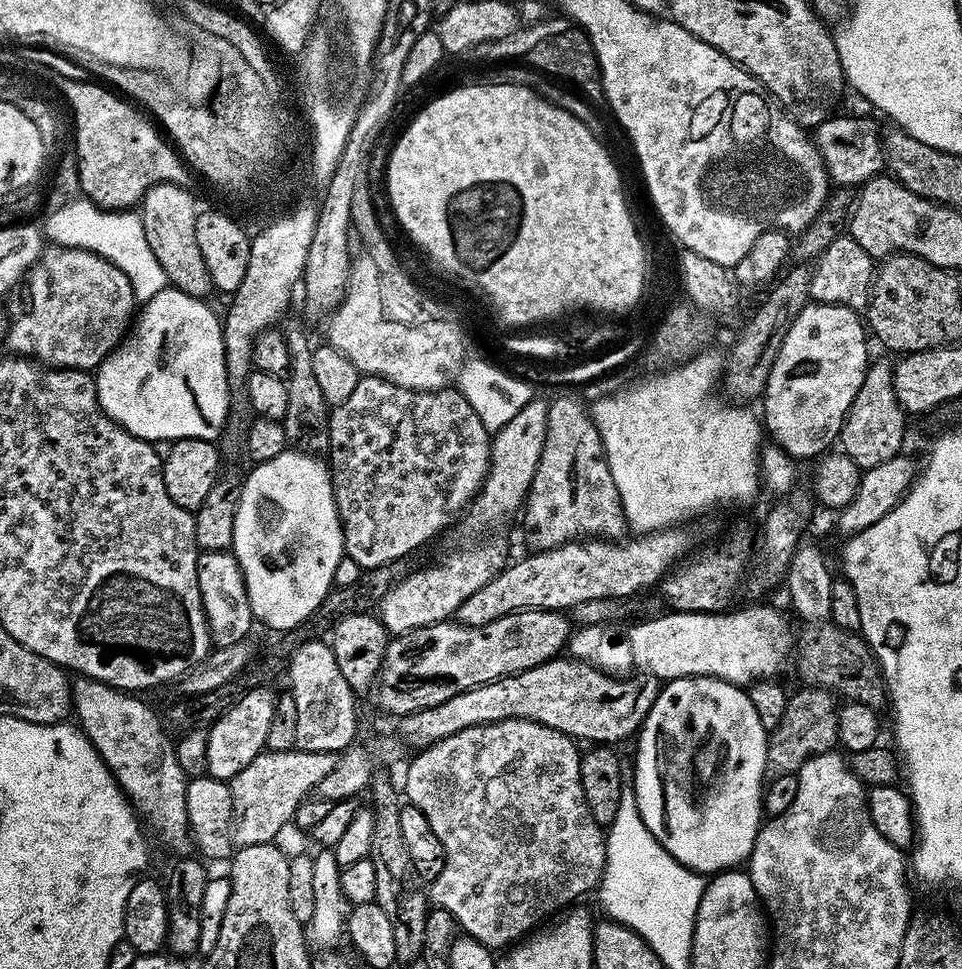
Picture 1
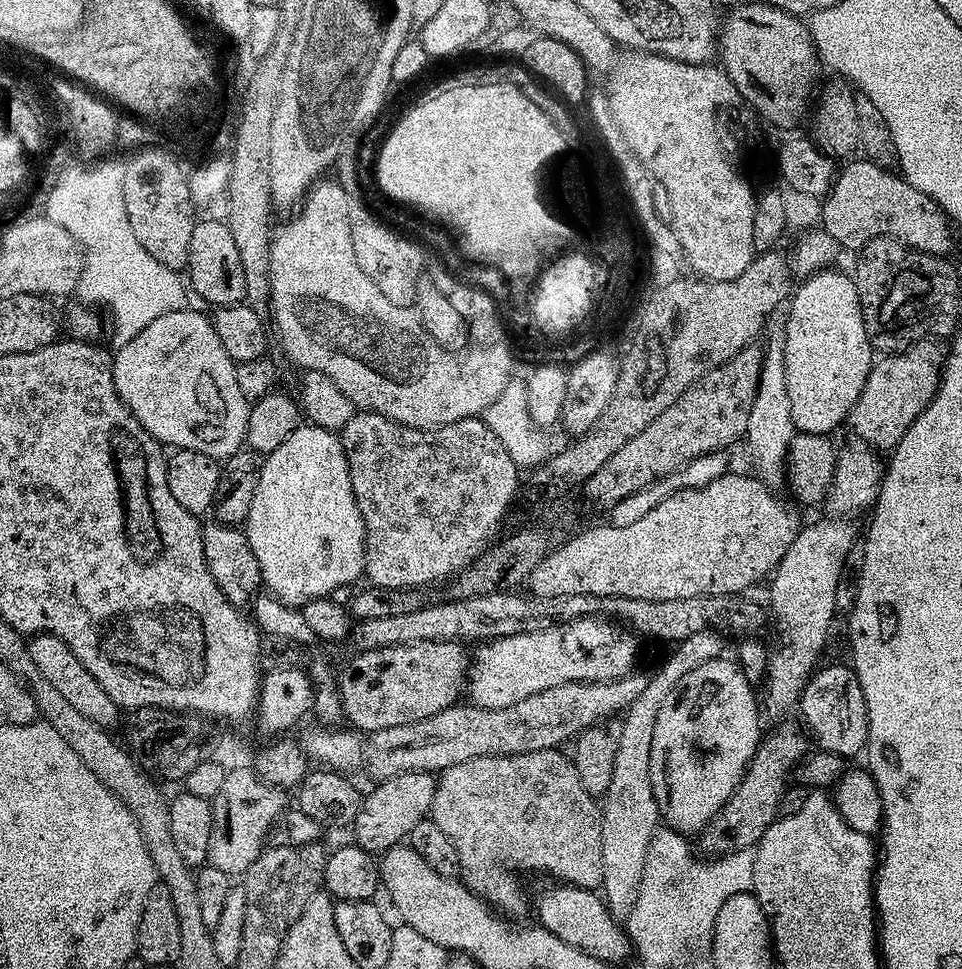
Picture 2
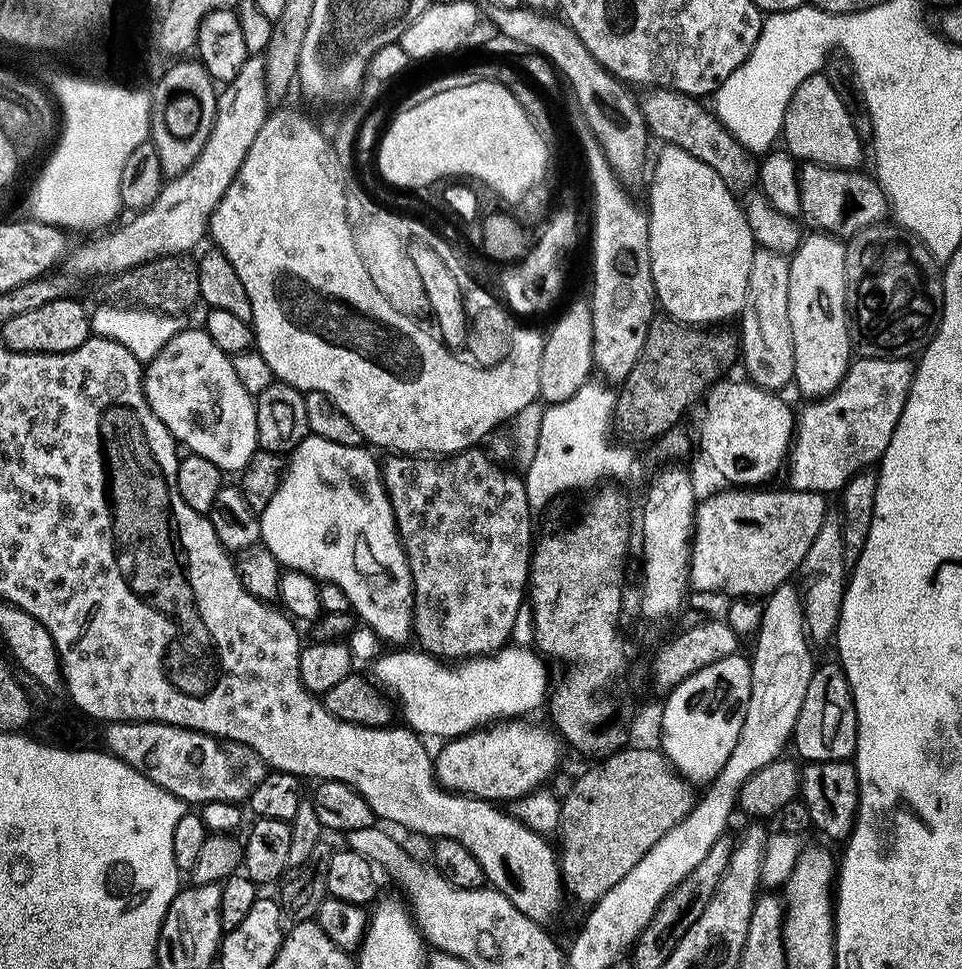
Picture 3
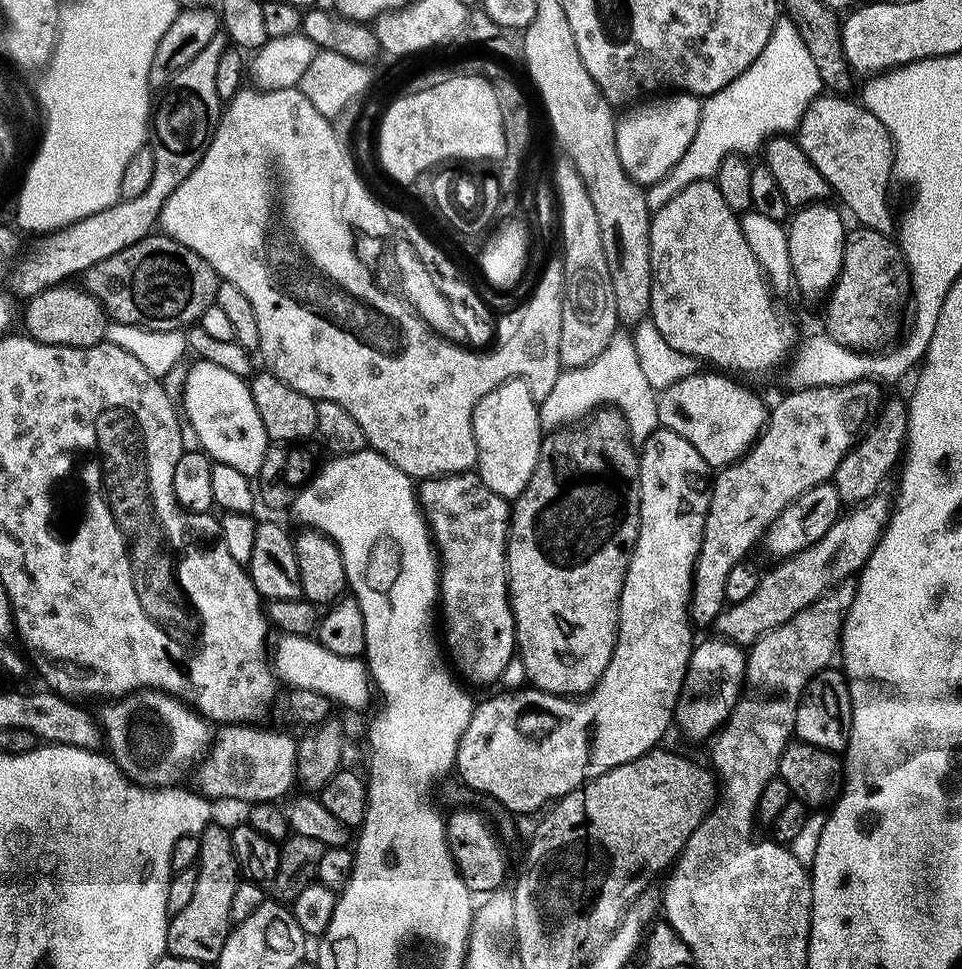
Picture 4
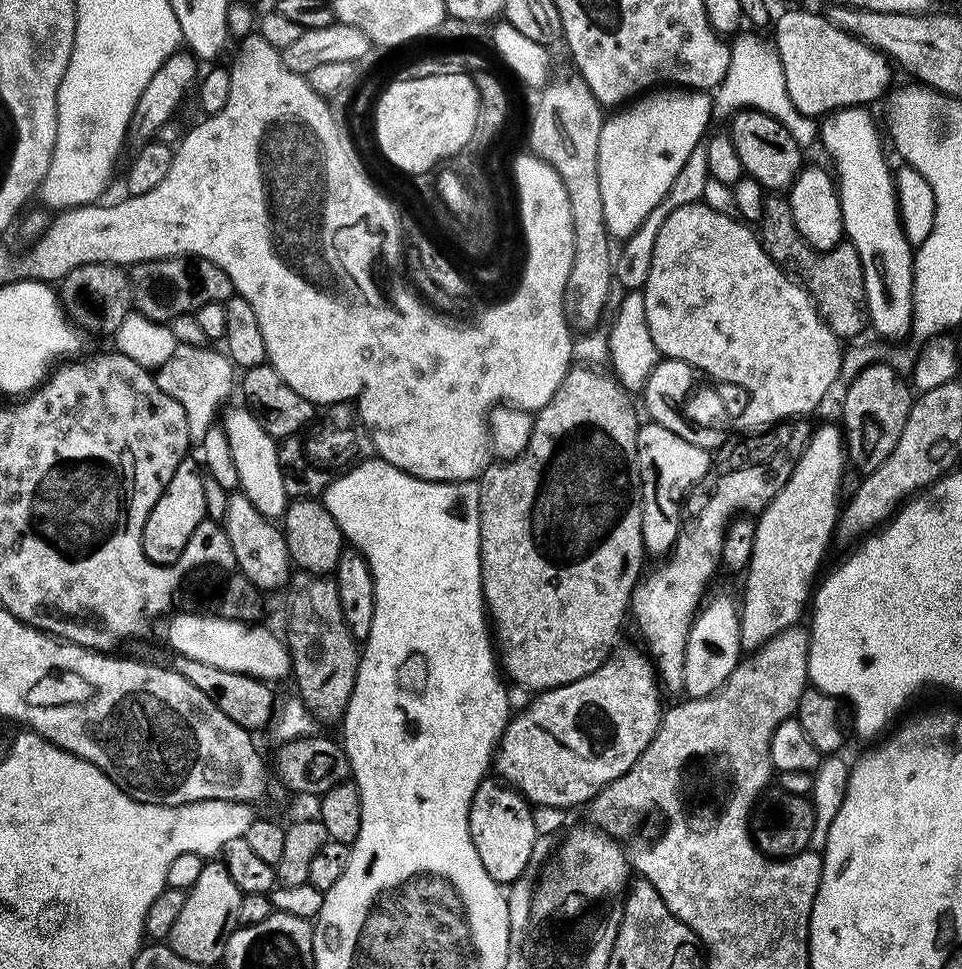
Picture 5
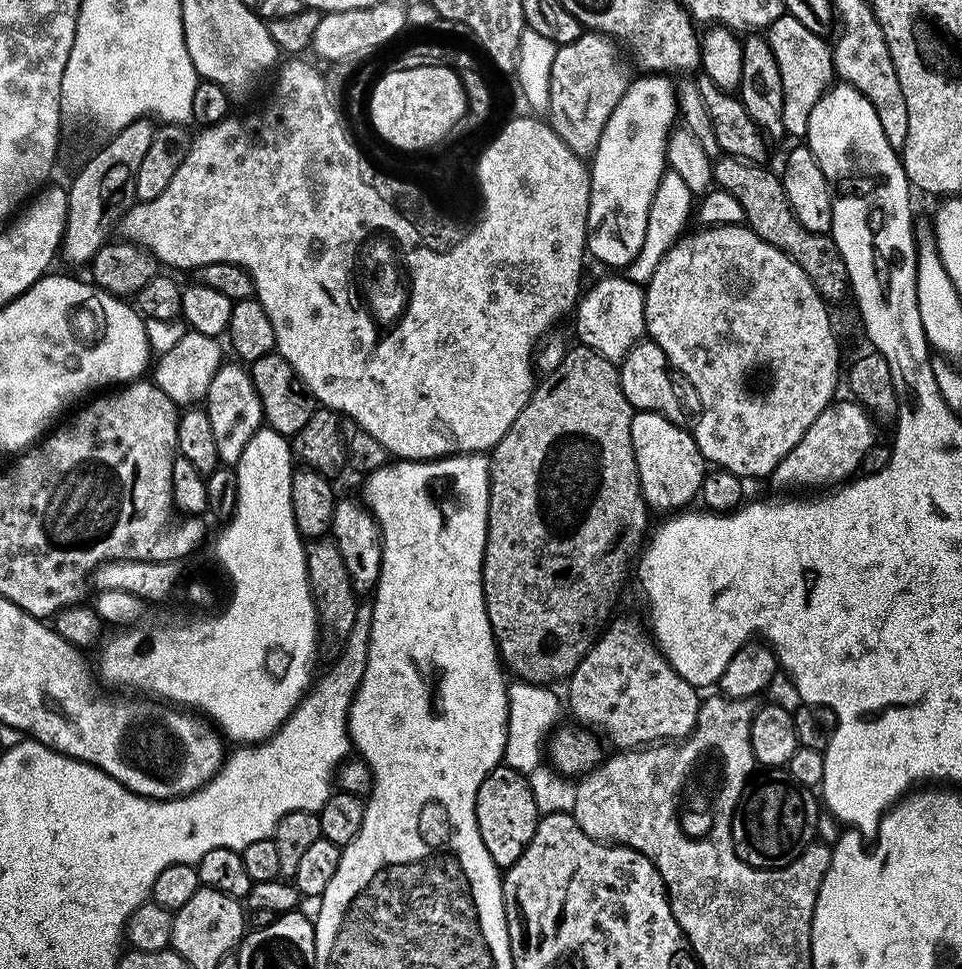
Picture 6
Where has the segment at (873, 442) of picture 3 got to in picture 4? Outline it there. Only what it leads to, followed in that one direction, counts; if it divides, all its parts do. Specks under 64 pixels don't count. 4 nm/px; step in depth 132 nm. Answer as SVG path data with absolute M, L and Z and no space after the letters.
M855 380L835 388L820 384L817 388L789 391L789 396L782 397L773 408L771 405L756 443L739 460L724 465L711 477L708 513L704 515L704 537L696 558L696 571L692 573L690 620L693 625L711 625L715 621L726 604L724 587L728 584L732 567L751 550L755 542L757 544L765 528L780 515L785 506L806 490L831 481L838 470L838 462L856 442L870 417L877 411L882 400L880 388L881 385L875 380Z

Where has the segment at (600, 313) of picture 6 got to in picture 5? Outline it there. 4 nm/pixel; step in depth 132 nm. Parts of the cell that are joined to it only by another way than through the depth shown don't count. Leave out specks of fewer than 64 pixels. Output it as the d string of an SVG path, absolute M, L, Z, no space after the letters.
M697 146L691 152L690 158L683 164L677 178L671 184L671 190L665 197L665 203L659 204L647 215L636 232L621 245L620 254L618 252L615 255L613 277L620 280L624 287L630 290L625 291L622 304L618 306L615 316L606 328L608 331L608 360L610 365L612 364L612 368L610 367L611 375L615 376L616 381L629 394L639 393L643 389L644 382L652 373L658 359L656 347L646 326L646 306L644 305L643 291L636 290L636 292L632 292L632 288L639 289L643 287L646 274L649 272L654 238L657 236L662 222L669 216L672 209L678 205L697 203L702 198L701 192L708 177L708 163L706 162L704 149Z

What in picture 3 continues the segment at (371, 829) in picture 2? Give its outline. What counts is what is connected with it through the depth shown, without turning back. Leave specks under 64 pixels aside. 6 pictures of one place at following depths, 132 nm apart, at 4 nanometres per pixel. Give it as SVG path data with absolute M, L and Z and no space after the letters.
M505 718L445 741L433 757L433 776L437 783L448 791L493 802L512 802L541 787L558 764L560 740L550 728L526 721Z

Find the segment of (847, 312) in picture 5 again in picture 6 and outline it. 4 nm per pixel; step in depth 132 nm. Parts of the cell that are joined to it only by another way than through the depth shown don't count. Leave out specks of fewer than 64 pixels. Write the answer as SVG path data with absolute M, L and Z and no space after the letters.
M747 160L733 161L734 180L726 184L730 194L738 198L738 203L744 211L744 219L747 227L758 234L770 246L774 246L792 259L810 278L810 282L818 289L825 301L840 300L847 297L850 292L848 283L848 271L842 262L842 254L838 254L838 246L831 235L823 232L811 232L798 222L798 218L792 213L792 207L786 200L786 190L783 179L776 176L764 164L754 164Z

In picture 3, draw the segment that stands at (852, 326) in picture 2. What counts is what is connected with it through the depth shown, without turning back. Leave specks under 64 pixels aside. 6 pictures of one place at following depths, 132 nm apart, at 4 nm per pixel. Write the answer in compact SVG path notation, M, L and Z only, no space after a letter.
M813 231L811 234L805 235L795 252L790 256L790 330L794 338L794 388L797 388L802 395L808 396L804 398L823 398L830 392L834 392L842 382L842 378L848 373L848 365L854 359L854 336L850 331L850 312L844 309L844 275L846 269L844 266L844 250L845 245L841 243L837 237L828 235L827 232Z

